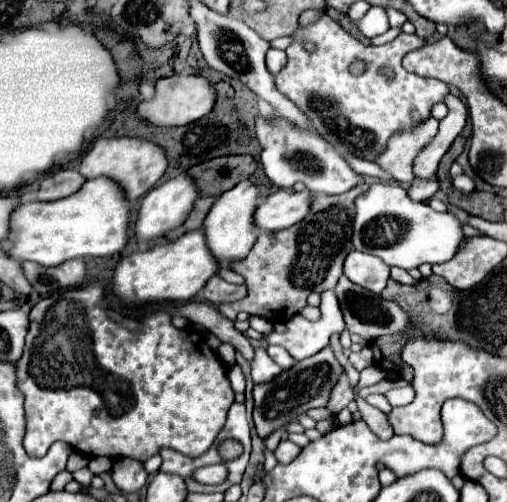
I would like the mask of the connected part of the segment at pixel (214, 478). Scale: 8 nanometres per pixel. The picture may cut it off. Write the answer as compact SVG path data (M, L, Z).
M215 464L200 468L194 472L194 479L203 484L216 485L222 483L227 477L224 464Z

